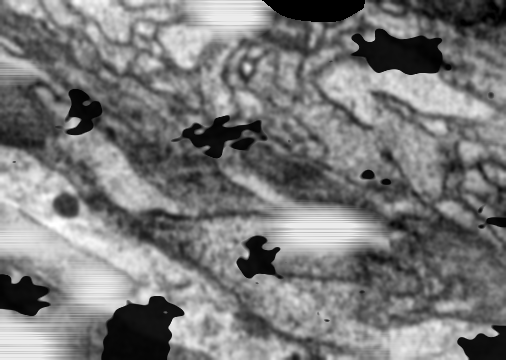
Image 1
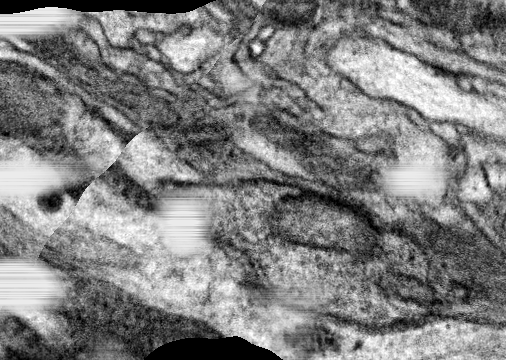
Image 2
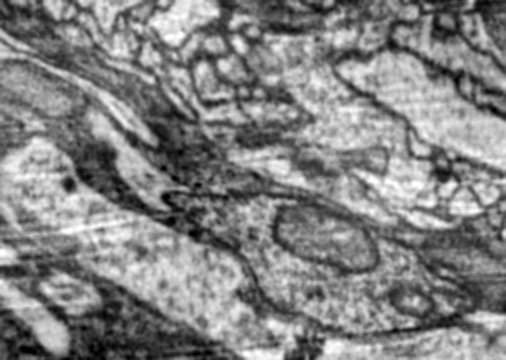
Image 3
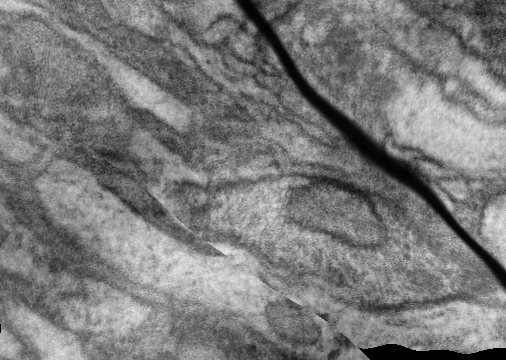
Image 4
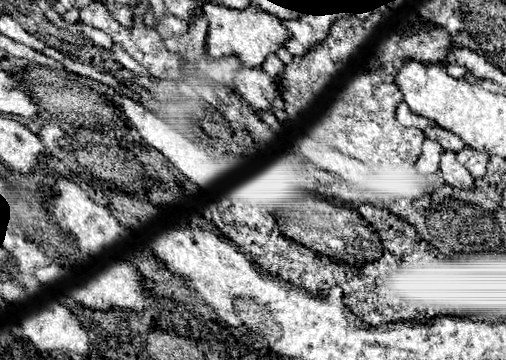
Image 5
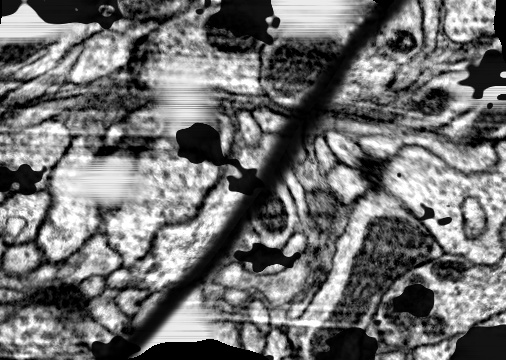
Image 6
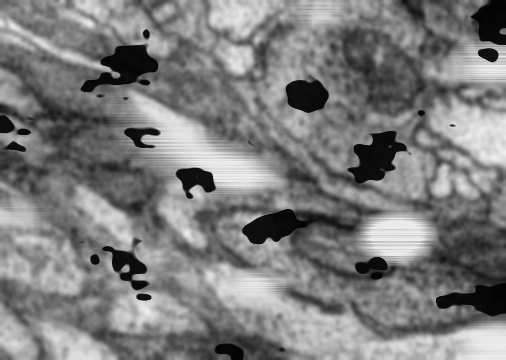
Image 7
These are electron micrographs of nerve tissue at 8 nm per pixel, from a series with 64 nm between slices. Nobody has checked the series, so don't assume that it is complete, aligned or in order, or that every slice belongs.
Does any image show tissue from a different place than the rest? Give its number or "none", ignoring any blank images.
6

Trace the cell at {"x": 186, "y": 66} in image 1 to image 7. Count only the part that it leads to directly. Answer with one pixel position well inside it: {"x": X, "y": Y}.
{"x": 237, "y": 9}

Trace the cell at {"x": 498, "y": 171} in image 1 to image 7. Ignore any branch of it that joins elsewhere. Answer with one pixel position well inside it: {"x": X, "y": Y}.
{"x": 485, "y": 179}

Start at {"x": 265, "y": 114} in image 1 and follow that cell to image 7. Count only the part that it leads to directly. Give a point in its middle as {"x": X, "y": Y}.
{"x": 237, "y": 60}

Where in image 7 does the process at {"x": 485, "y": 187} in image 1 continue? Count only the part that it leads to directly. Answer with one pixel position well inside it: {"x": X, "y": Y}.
{"x": 468, "y": 191}

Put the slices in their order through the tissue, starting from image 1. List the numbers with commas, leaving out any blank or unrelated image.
1, 2, 3, 4, 5, 7

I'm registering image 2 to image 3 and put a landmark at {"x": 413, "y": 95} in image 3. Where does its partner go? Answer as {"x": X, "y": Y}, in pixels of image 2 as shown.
{"x": 413, "y": 84}

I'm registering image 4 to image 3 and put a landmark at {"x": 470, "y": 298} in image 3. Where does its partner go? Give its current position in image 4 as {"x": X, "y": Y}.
{"x": 472, "y": 277}

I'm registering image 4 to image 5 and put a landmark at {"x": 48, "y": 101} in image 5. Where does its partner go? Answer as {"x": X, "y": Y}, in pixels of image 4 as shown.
{"x": 44, "y": 66}

